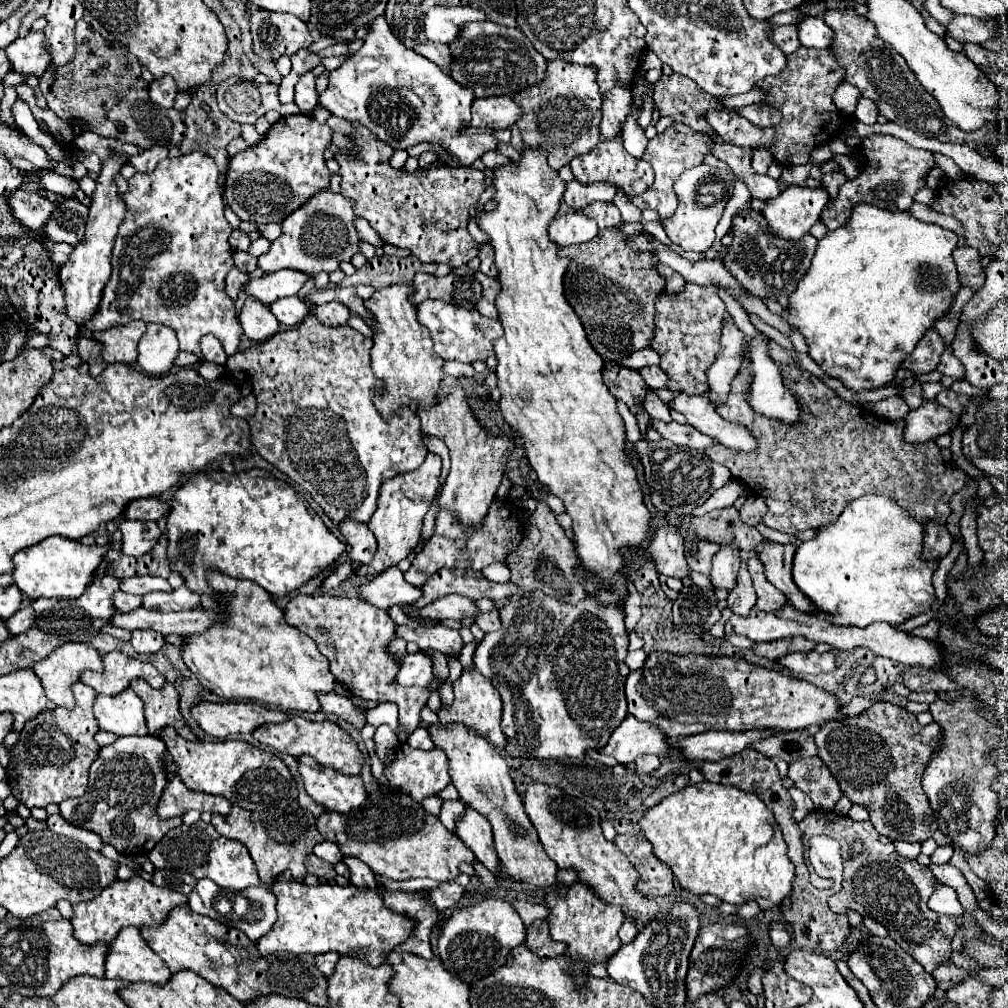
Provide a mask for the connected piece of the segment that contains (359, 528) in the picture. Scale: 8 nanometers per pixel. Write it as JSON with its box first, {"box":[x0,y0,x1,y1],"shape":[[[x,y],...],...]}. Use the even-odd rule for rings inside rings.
{"box":[337,519,377,563],"shape":[[[343,519],[337,525],[337,529],[347,539],[347,551],[349,551],[351,561],[369,563],[373,559],[375,549],[377,549],[377,539],[365,523],[357,523],[353,519]]]}

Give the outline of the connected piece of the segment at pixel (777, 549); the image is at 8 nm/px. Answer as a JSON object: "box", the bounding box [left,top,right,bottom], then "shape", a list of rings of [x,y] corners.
{"box":[757,541,821,615],"shape":[[[771,541],[763,543],[757,549],[757,557],[765,565],[767,579],[777,589],[781,589],[781,593],[785,593],[789,603],[799,611],[821,615],[821,611],[813,611],[813,603],[809,603],[809,599],[805,599],[805,595],[801,595],[801,591],[797,591],[797,585],[793,583],[793,555],[795,555],[793,545],[781,545]]]}

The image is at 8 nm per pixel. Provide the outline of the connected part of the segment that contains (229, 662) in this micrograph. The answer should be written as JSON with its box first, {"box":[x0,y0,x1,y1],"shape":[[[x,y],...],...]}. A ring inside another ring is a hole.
{"box":[183,571,335,713],"shape":[[[219,571],[209,573],[209,583],[219,593],[229,593],[227,601],[221,601],[221,607],[229,611],[233,617],[229,617],[223,623],[217,623],[203,635],[191,635],[185,637],[187,645],[183,649],[183,659],[187,667],[193,671],[193,675],[215,695],[225,699],[249,699],[259,701],[269,707],[279,707],[283,711],[311,711],[319,713],[321,703],[317,703],[317,693],[333,693],[335,691],[335,679],[329,669],[329,659],[321,655],[315,641],[301,633],[299,629],[285,623],[283,611],[275,605],[271,595],[257,587],[257,583],[247,579],[233,579],[229,575],[221,575]]]}

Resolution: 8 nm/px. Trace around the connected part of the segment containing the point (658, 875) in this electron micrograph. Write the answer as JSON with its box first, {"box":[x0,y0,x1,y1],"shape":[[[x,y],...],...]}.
{"box":[615,835,673,899],"shape":[[[617,835],[615,841],[619,851],[623,851],[627,855],[627,859],[637,867],[637,871],[641,873],[641,881],[637,883],[637,889],[655,899],[661,895],[669,895],[673,889],[673,873],[669,869],[669,865],[661,863],[651,849],[651,843],[643,837],[631,837],[631,835]]]}

